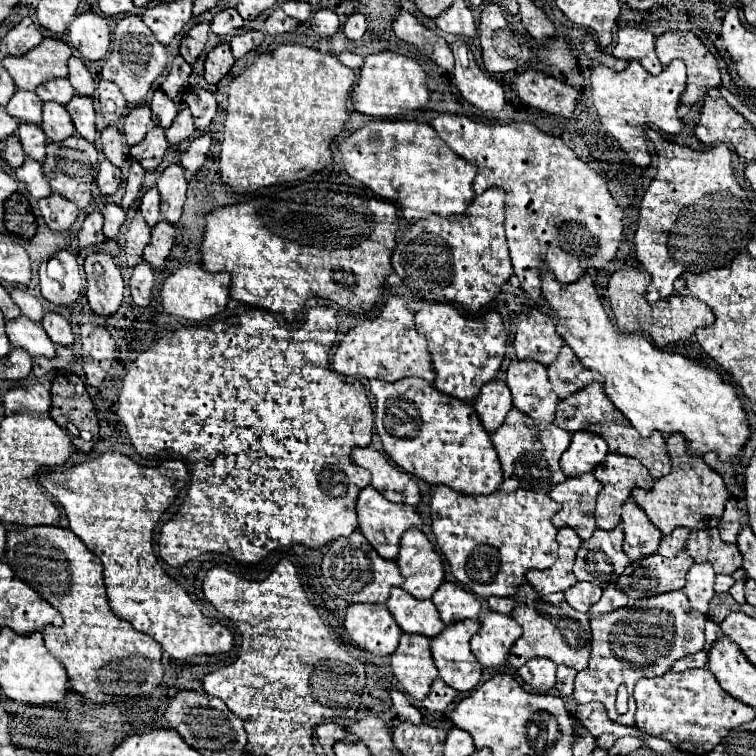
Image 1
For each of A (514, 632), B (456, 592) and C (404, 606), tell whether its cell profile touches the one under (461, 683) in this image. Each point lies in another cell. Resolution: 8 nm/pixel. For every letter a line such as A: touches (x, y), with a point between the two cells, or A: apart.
A: touches (470, 647)
B: touches (463, 620)
C: touches (438, 633)

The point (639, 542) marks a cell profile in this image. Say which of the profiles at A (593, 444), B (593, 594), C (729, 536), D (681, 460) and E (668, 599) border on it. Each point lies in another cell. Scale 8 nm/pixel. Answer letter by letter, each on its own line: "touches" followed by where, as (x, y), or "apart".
A: apart
B: apart
C: apart
D: touches (646, 516)
E: apart

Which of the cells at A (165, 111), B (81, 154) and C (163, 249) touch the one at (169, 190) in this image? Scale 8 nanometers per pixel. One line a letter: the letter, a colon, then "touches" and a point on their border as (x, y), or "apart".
A: apart
B: apart
C: touches (167, 222)

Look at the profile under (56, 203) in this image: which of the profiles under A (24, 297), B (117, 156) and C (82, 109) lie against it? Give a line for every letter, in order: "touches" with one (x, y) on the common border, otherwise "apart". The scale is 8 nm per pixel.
A: apart
B: apart
C: apart

